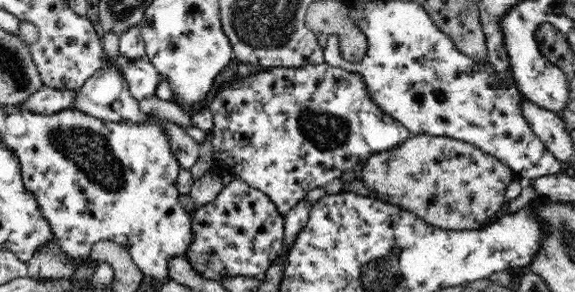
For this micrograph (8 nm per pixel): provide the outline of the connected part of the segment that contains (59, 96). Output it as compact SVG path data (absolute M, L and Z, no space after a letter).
M41 87L41 91L35 92L28 100L24 103L25 109L36 111L37 113L55 113L66 109L73 109L73 102L77 98L77 91L69 90L57 90L57 88Z

